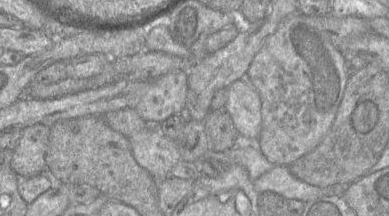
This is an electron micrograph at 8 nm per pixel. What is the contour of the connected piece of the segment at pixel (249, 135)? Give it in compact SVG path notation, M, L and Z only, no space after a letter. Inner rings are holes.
M238 80L227 89L224 110L230 115L242 138L257 141L261 129L261 101L254 87L247 80Z

